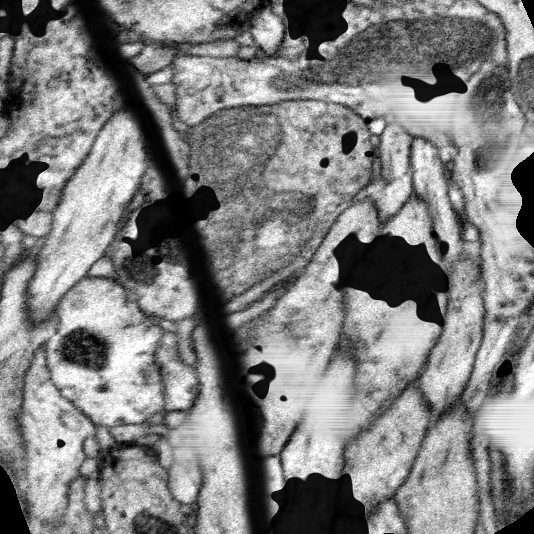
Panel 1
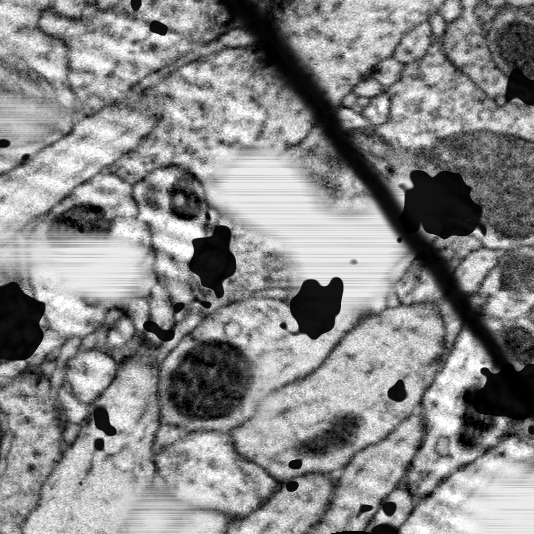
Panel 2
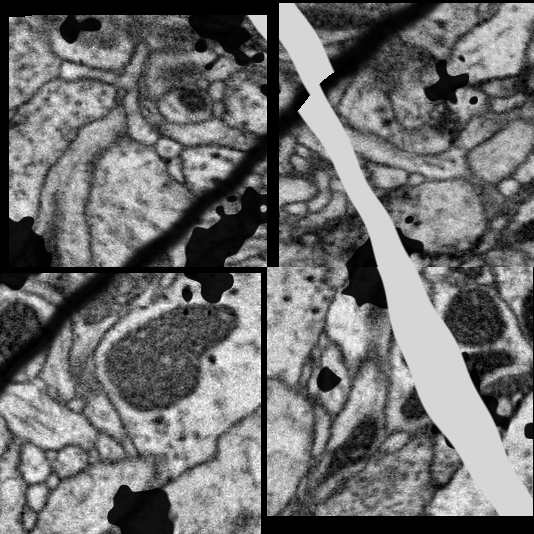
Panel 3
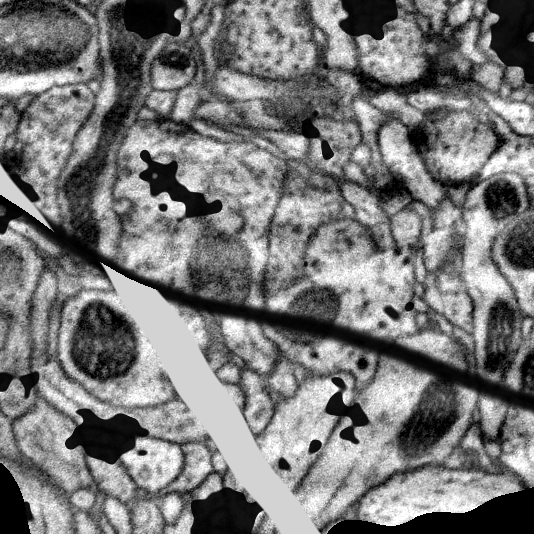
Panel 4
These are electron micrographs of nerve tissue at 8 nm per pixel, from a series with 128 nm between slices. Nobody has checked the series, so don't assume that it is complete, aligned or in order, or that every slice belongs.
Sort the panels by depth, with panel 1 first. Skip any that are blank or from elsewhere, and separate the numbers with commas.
1, 2, 4, 3

